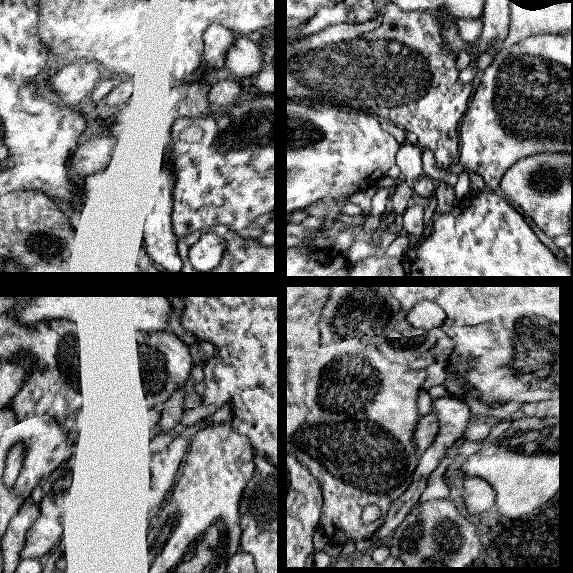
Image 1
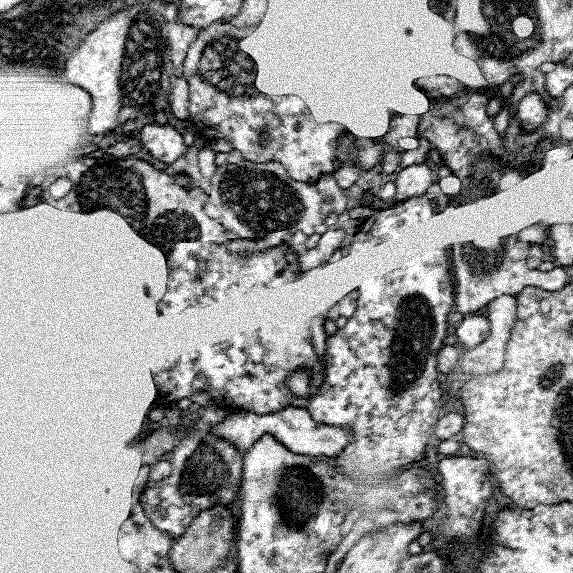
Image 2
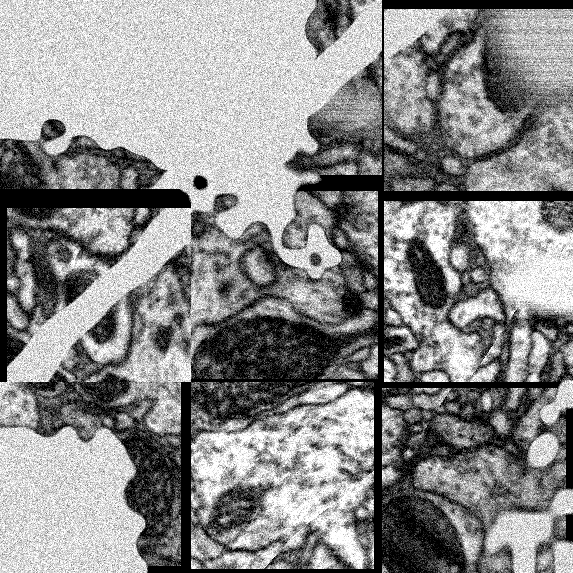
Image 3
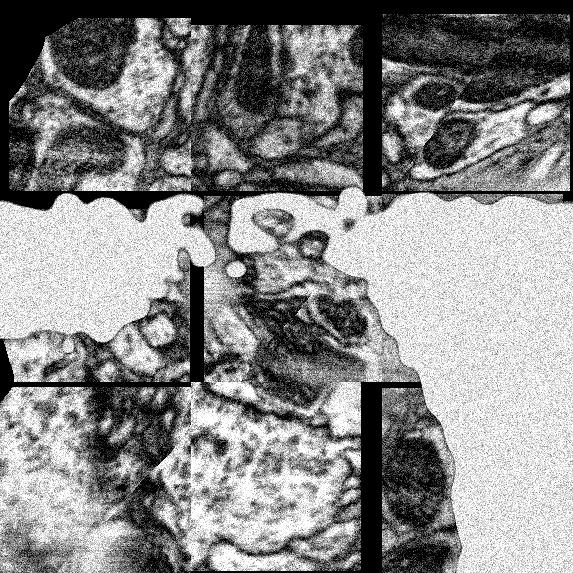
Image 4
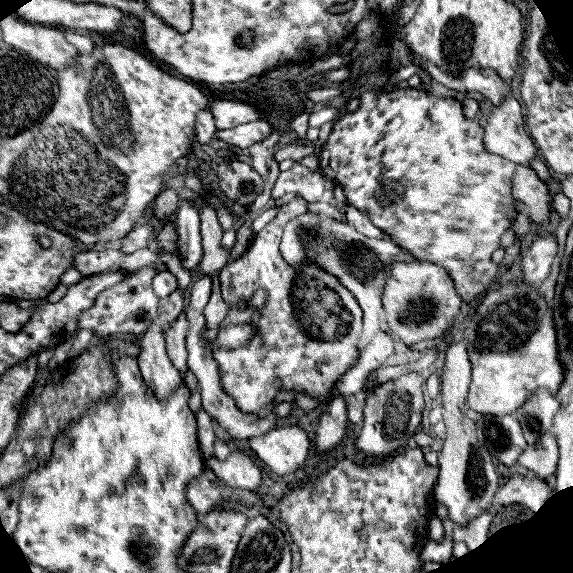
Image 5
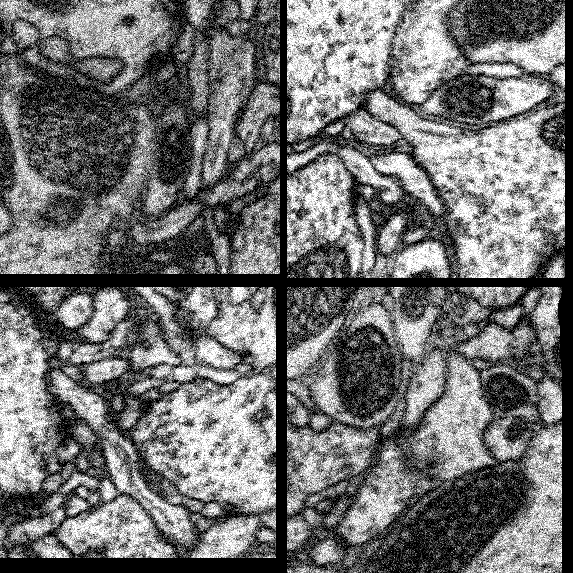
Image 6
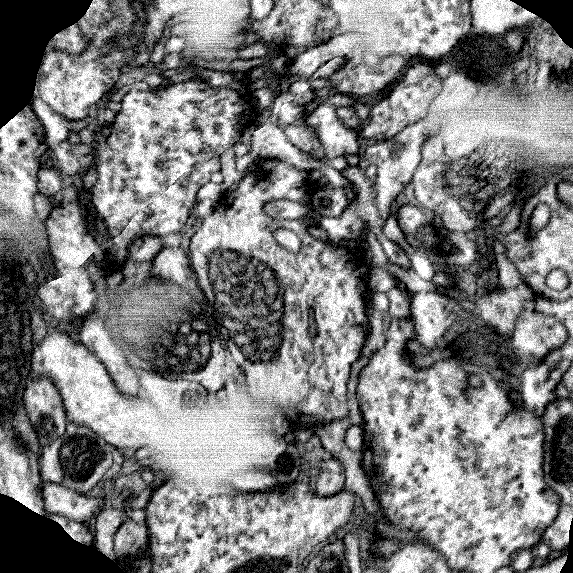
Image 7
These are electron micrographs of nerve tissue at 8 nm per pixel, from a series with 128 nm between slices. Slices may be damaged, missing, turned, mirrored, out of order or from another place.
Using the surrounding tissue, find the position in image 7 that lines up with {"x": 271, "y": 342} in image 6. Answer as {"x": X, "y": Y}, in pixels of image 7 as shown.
{"x": 216, "y": 240}

